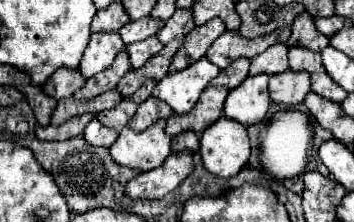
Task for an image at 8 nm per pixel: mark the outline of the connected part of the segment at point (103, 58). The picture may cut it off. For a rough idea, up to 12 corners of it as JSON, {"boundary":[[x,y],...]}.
{"boundary":[[117,31],[93,33],[79,63],[83,77],[107,69],[121,51]]}

